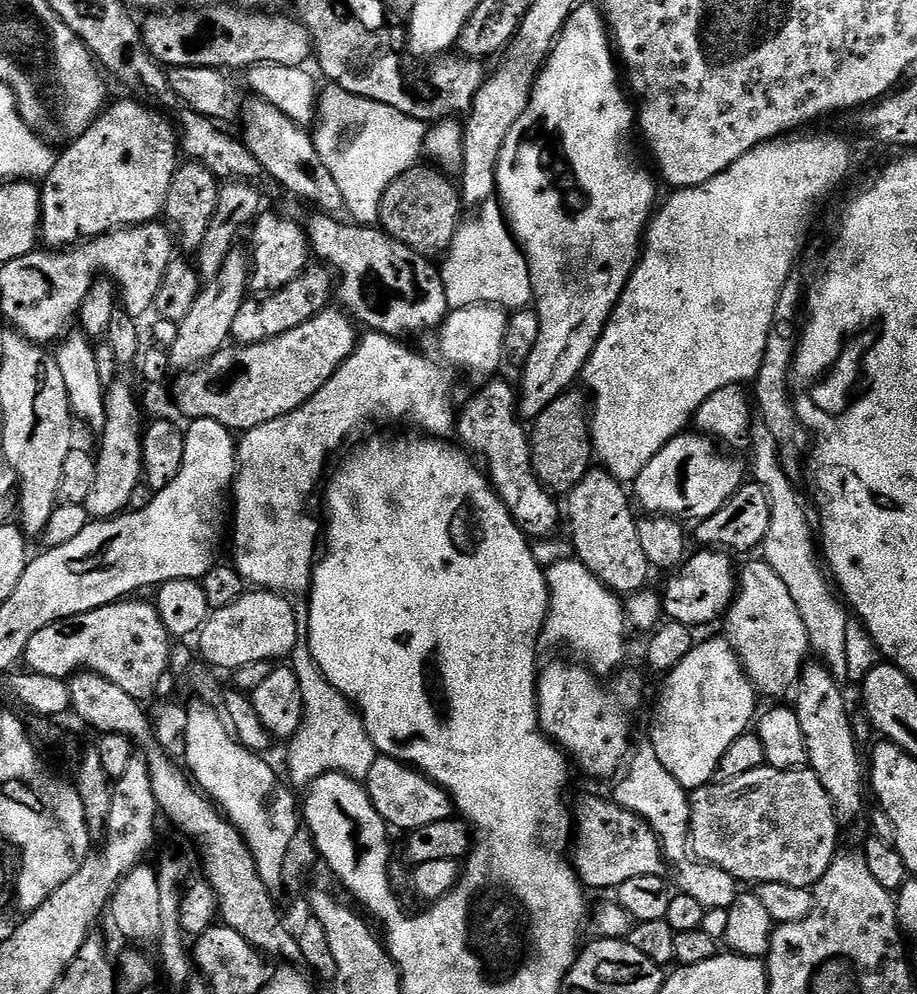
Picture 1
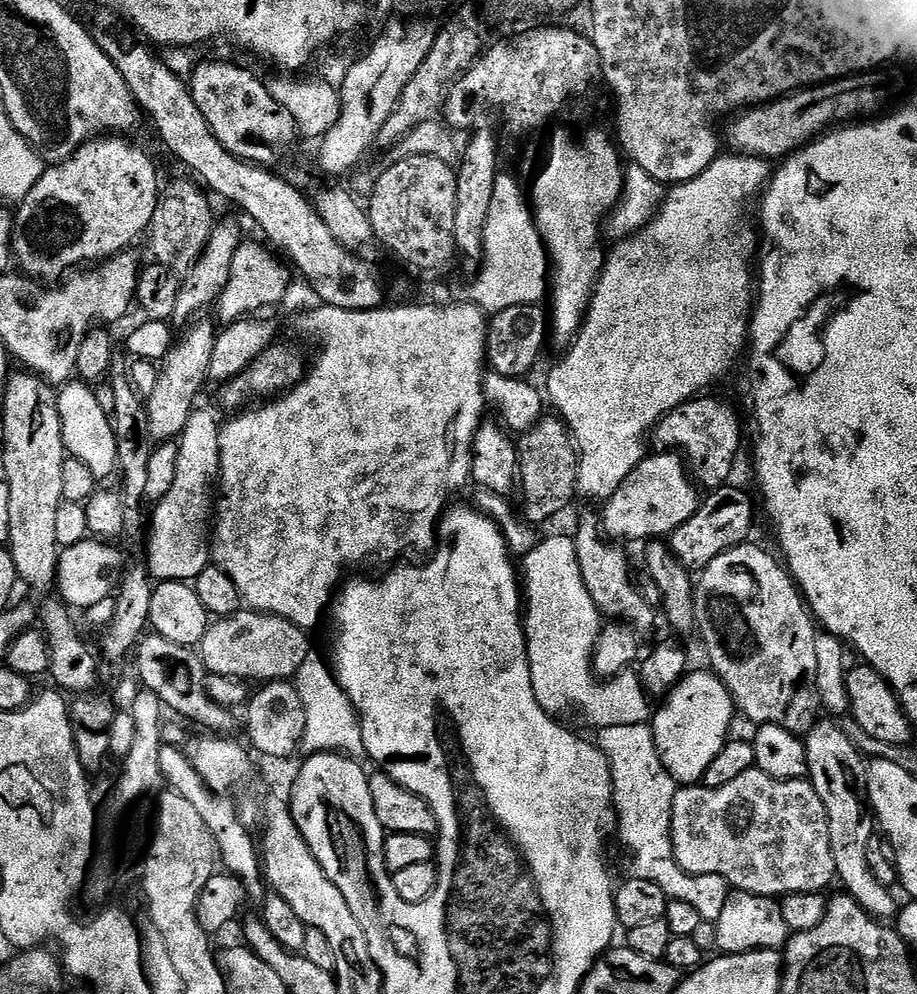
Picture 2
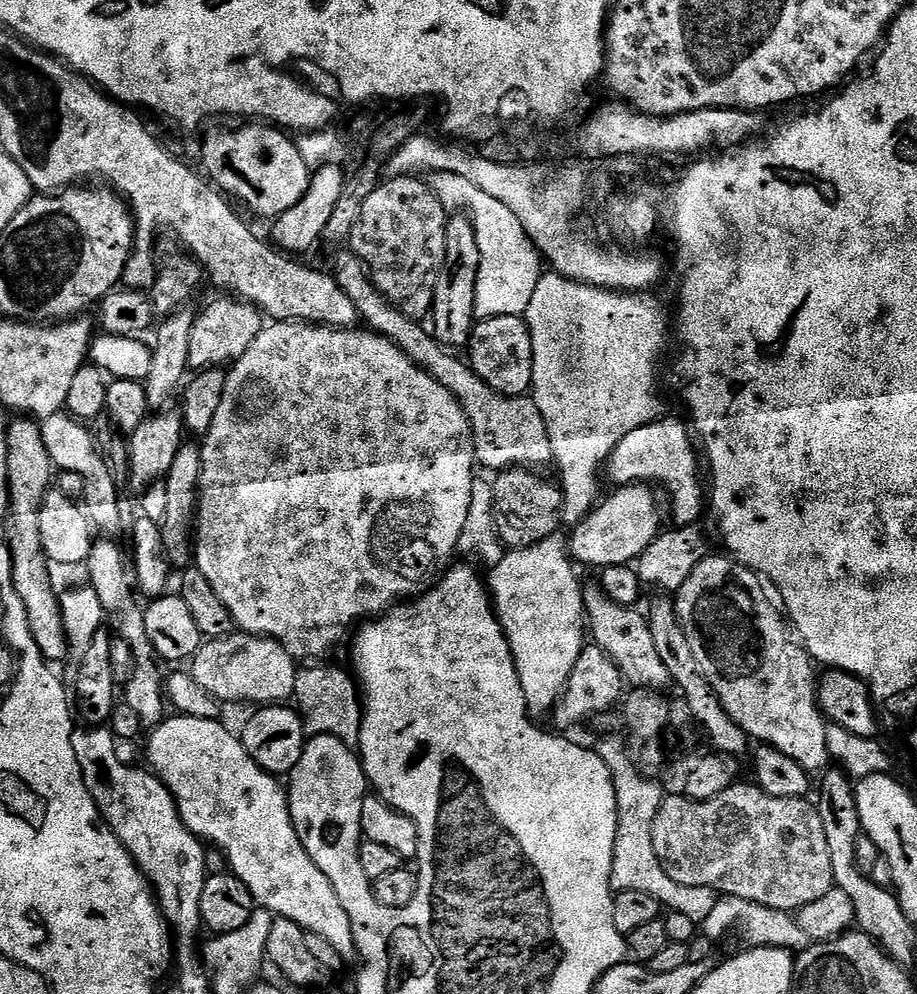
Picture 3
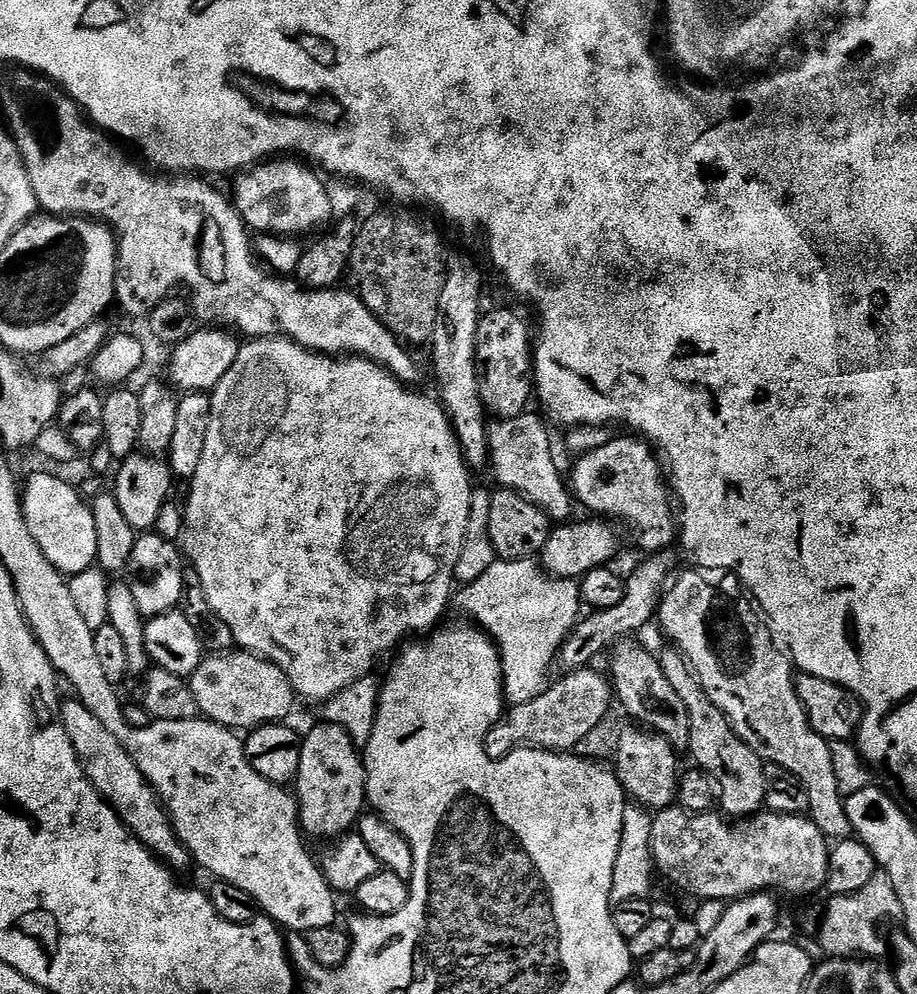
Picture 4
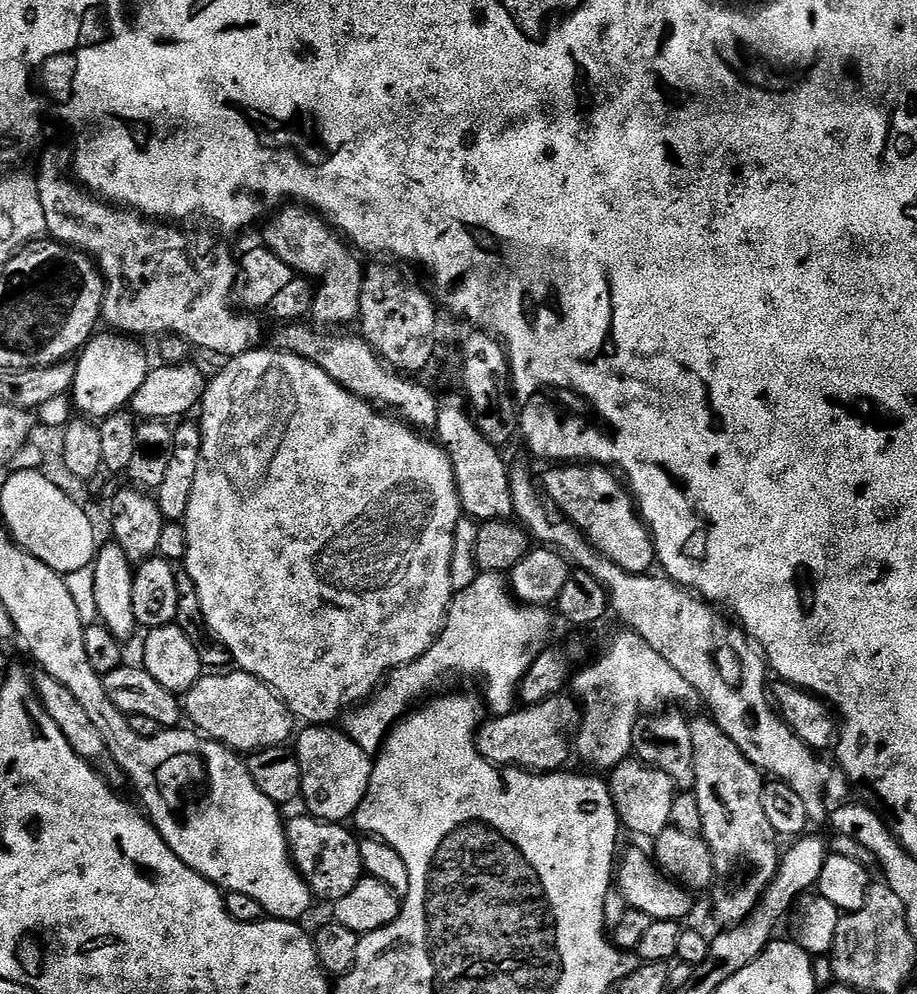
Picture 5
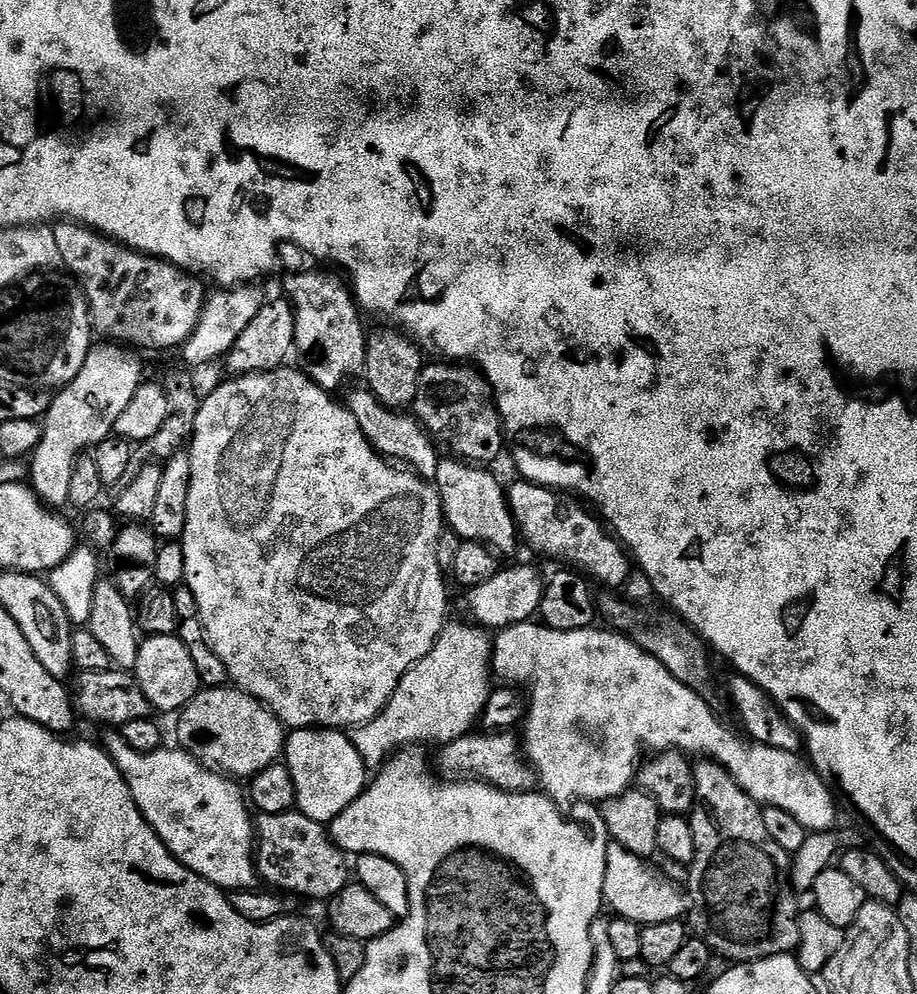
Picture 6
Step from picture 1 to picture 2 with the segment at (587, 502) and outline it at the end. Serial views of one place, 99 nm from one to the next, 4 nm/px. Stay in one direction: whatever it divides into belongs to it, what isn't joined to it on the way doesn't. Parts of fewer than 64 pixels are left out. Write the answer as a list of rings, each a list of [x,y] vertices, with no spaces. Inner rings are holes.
[[[588,516],[574,532],[577,548],[578,566],[581,568],[586,590],[596,603],[602,617],[612,622],[623,622],[637,633],[648,632],[656,624],[656,612],[644,601],[642,593],[632,581],[632,568],[628,565],[628,556],[623,547],[602,538],[602,524],[599,519]]]

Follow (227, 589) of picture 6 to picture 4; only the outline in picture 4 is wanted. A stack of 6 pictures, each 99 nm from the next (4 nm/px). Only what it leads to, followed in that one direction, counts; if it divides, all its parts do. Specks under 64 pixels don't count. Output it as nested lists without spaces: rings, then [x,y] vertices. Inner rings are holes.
[[[256,338],[241,347],[234,366],[226,370],[226,378],[222,378],[210,393],[210,430],[206,434],[206,450],[202,450],[198,474],[194,474],[190,482],[192,493],[184,508],[182,548],[191,571],[196,572],[202,582],[212,613],[230,626],[230,634],[234,634],[243,651],[278,664],[301,701],[323,702],[363,676],[373,675],[377,671],[376,663],[383,656],[391,657],[409,638],[431,633],[445,619],[448,604],[450,608],[455,566],[470,521],[473,473],[464,461],[444,405],[439,399],[432,397],[431,400],[416,391],[420,390],[410,390],[409,385],[372,360],[323,356],[292,340]]]

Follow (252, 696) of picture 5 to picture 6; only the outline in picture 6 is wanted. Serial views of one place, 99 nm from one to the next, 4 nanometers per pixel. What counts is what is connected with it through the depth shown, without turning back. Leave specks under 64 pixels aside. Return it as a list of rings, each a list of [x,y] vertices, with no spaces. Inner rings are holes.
[[[204,688],[183,708],[178,719],[179,747],[229,777],[257,776],[281,759],[286,741],[284,725],[270,709],[241,688]]]

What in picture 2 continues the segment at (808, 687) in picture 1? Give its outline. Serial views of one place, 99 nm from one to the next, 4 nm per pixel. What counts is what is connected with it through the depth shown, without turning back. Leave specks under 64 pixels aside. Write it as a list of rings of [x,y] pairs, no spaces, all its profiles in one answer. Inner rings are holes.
[[[825,718],[806,734],[807,779],[812,781],[822,806],[826,806],[826,818],[830,822],[830,850],[834,854],[836,880],[843,891],[881,922],[888,922],[897,915],[898,903],[889,889],[874,878],[870,870],[868,849],[872,836],[877,835],[878,825],[871,804],[868,802],[868,764],[850,738],[840,729],[839,723]]]

